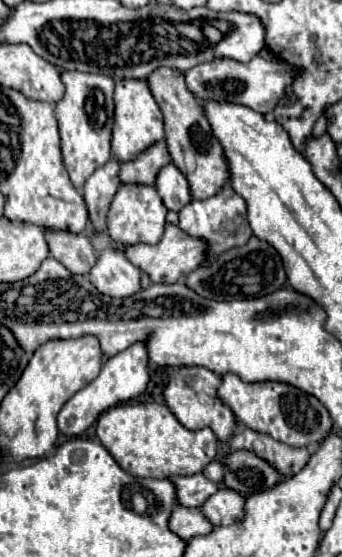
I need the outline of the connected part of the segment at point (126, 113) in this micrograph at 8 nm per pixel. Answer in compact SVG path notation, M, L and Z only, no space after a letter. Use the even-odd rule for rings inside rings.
M122 79L116 83L114 93L114 129L112 129L112 153L118 161L132 161L142 151L164 139L164 119L158 103L154 101L148 83L144 79Z

